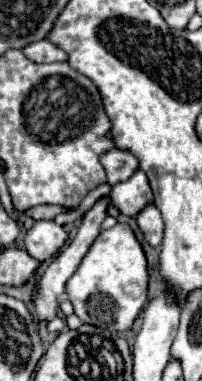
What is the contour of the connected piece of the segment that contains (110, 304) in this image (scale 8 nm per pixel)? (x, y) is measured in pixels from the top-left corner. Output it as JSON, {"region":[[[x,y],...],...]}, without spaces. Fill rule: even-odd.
{"region":[[[127,224],[103,230],[91,244],[75,274],[67,280],[67,294],[81,322],[125,332],[133,326],[147,300],[147,260],[141,244]]]}

